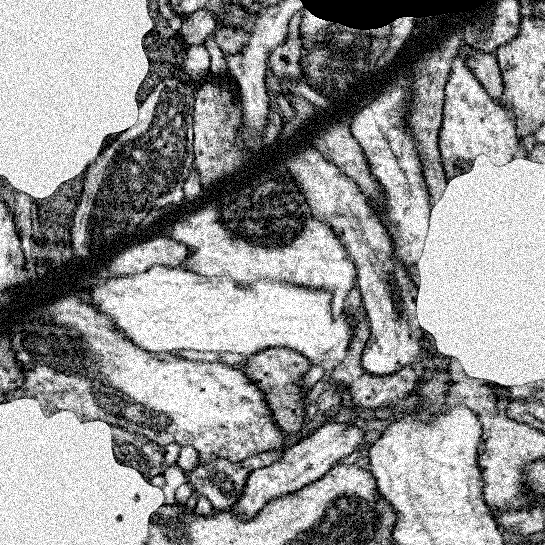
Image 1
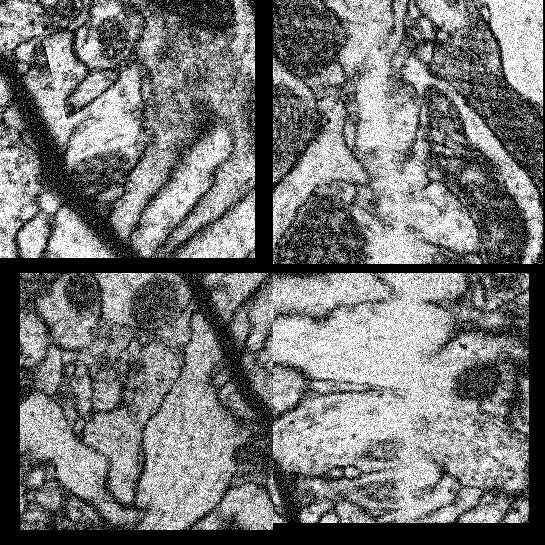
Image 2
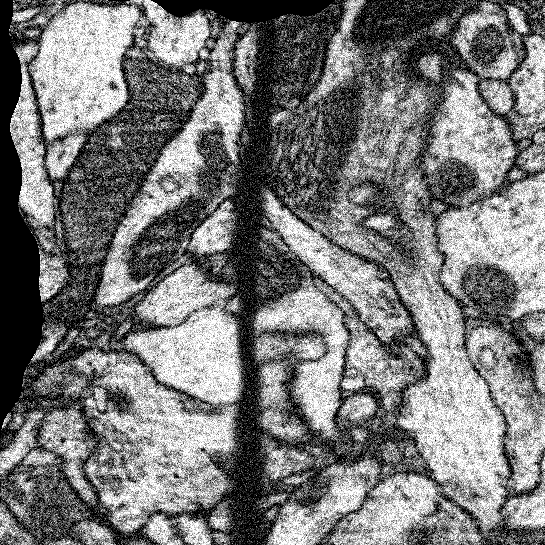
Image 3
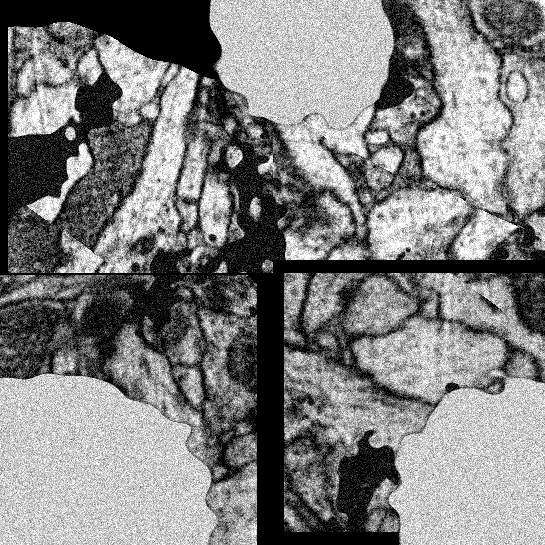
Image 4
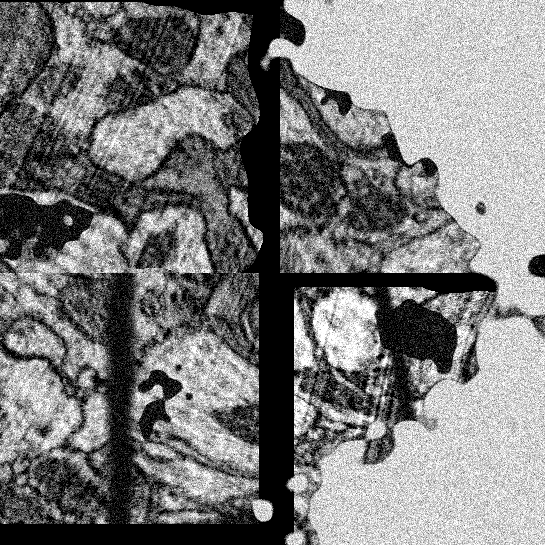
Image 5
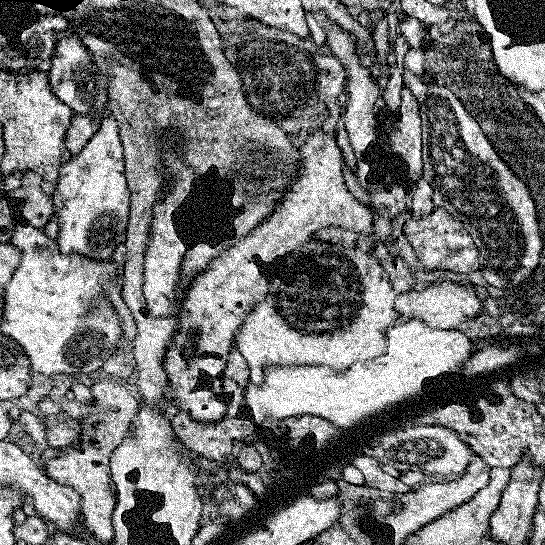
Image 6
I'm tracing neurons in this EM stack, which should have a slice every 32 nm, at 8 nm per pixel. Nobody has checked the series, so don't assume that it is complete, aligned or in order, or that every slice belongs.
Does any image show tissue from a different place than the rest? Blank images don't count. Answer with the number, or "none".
5

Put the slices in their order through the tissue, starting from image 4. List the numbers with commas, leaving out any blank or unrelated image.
4, 3, 2, 6, 1

